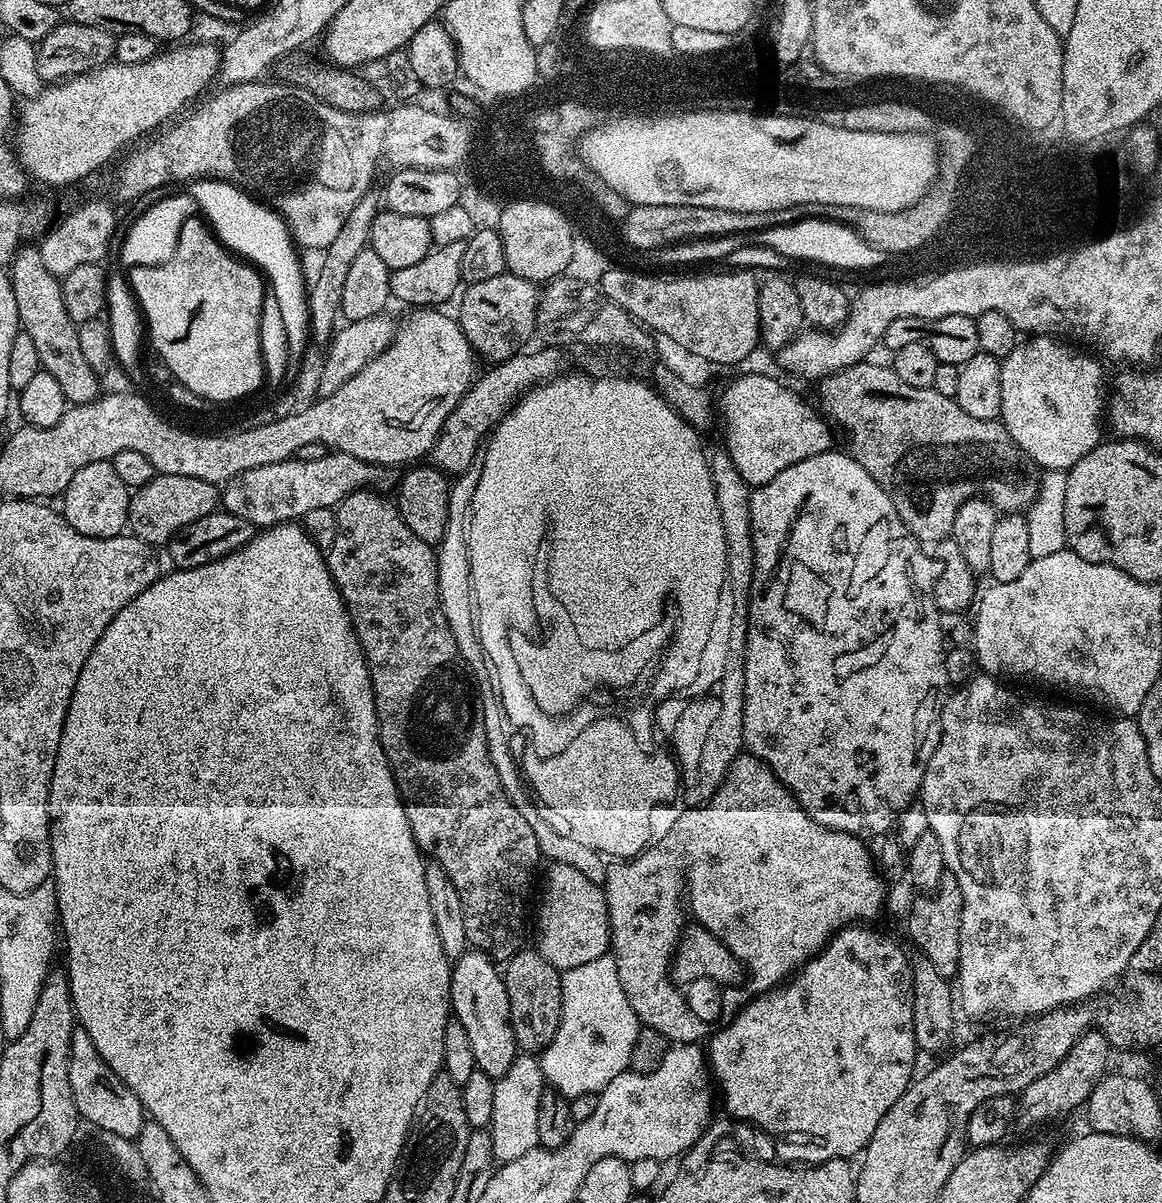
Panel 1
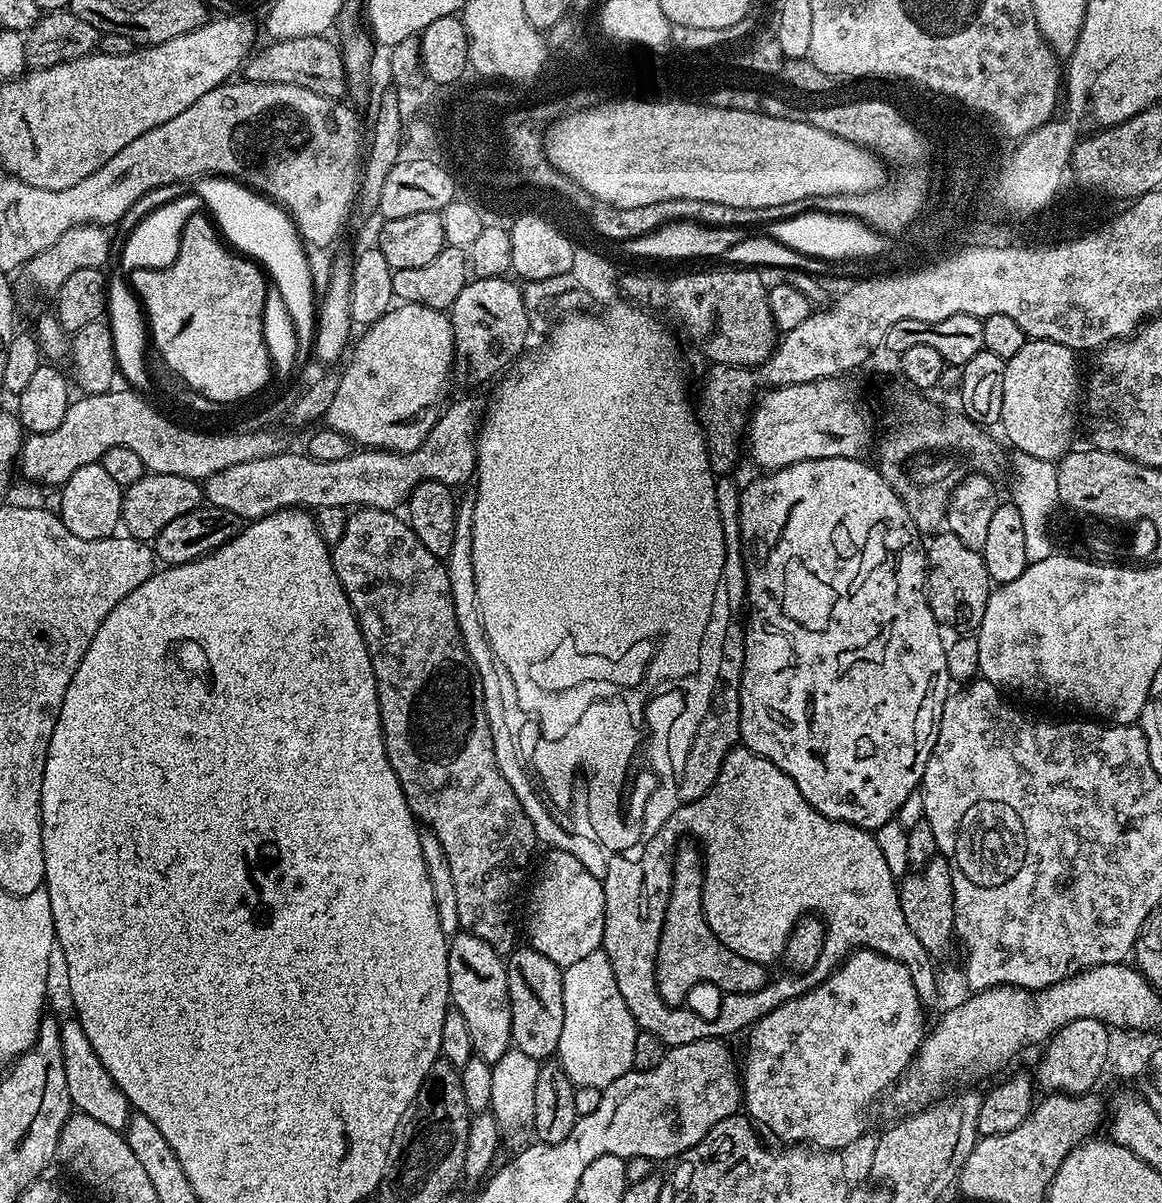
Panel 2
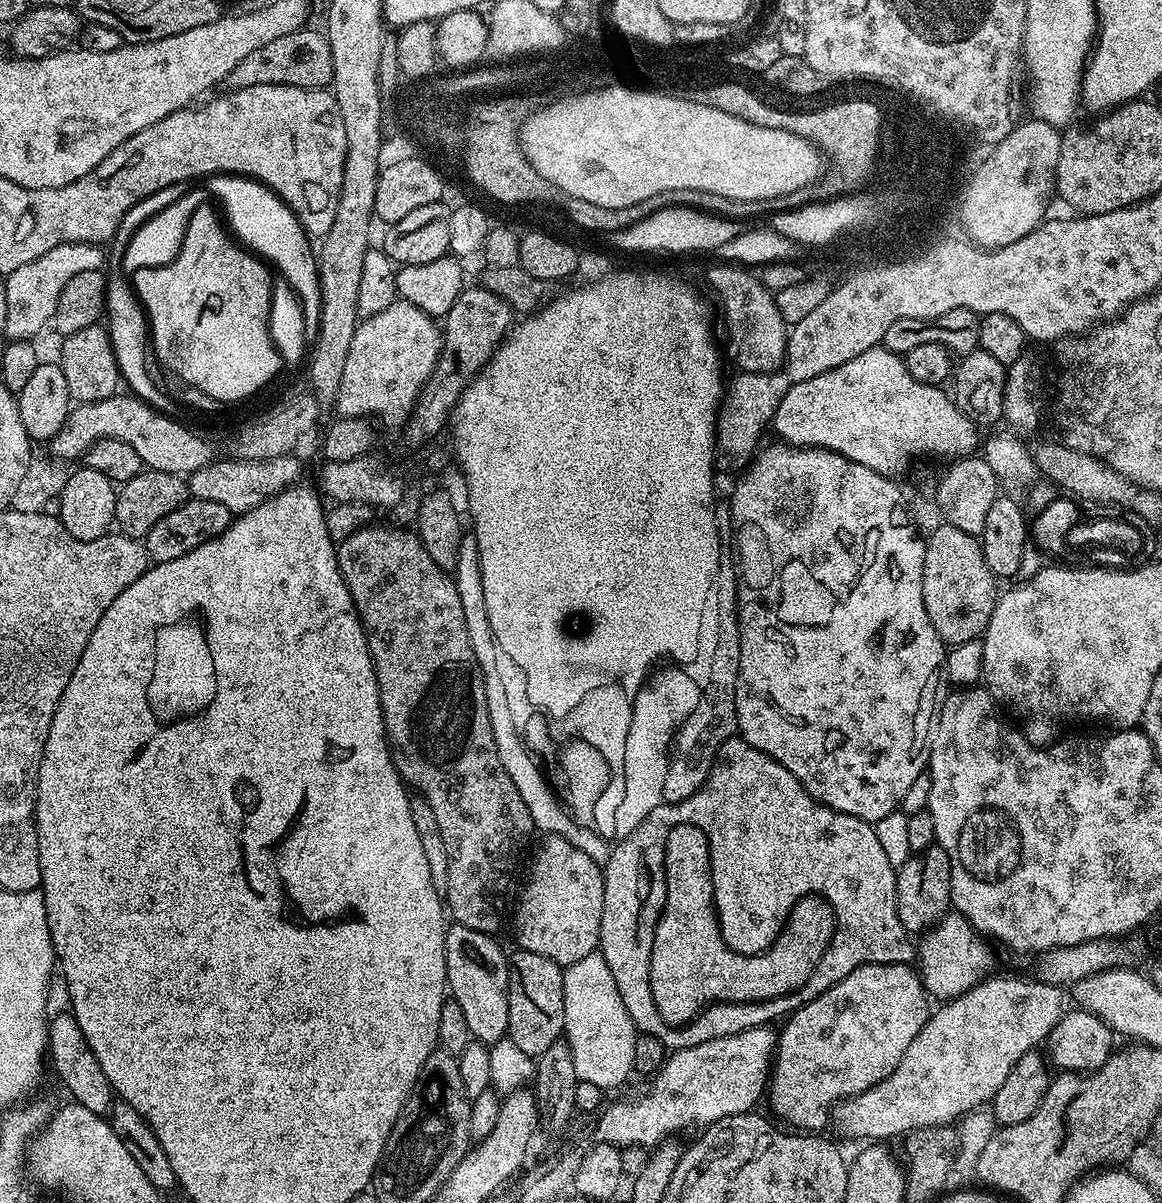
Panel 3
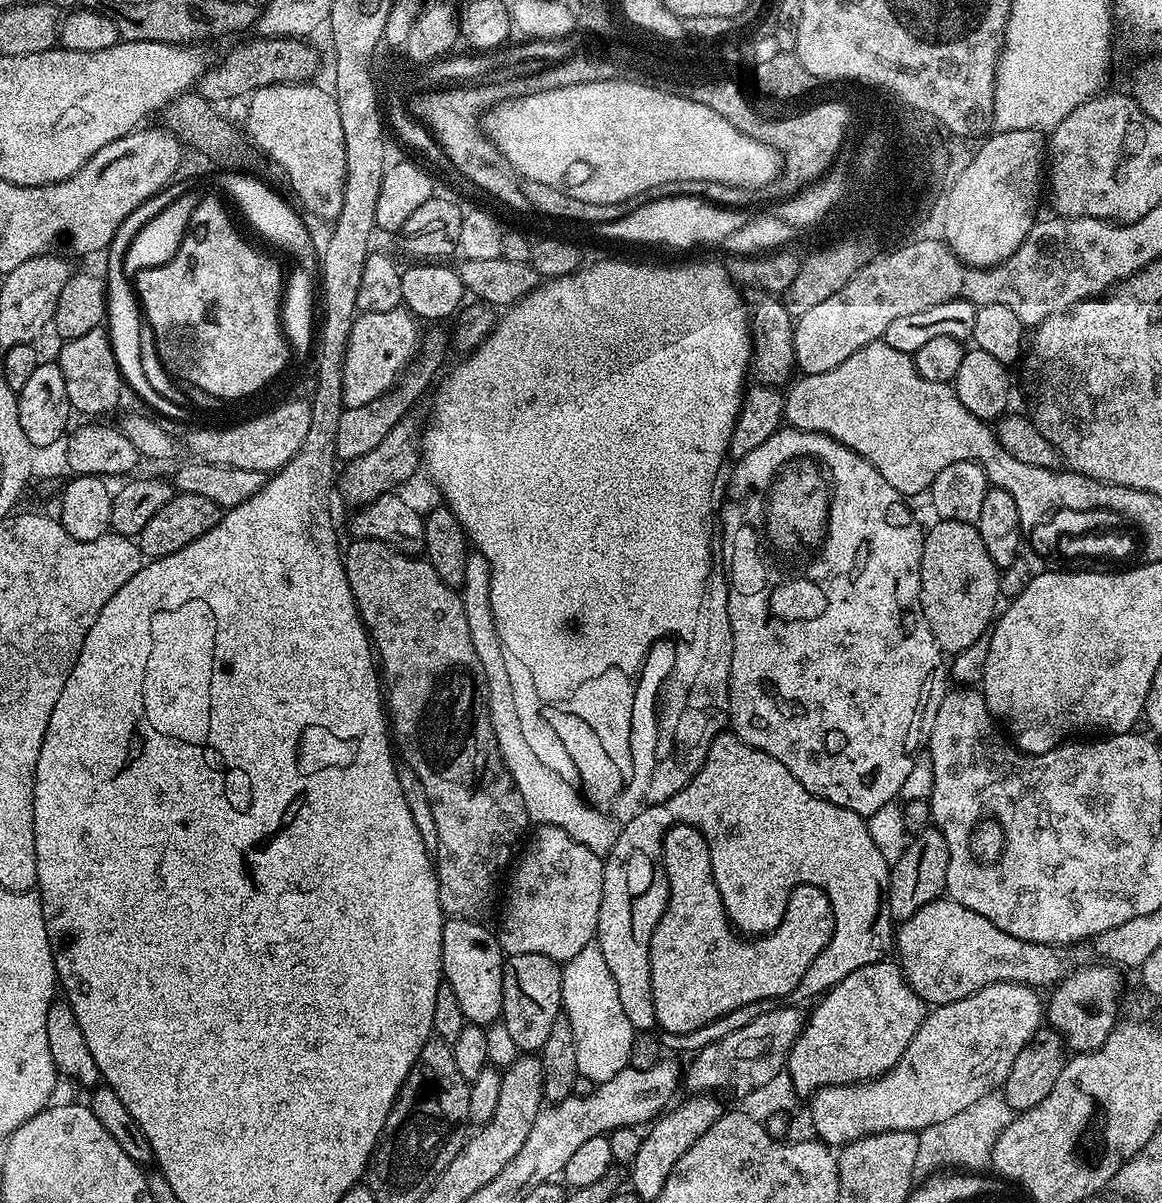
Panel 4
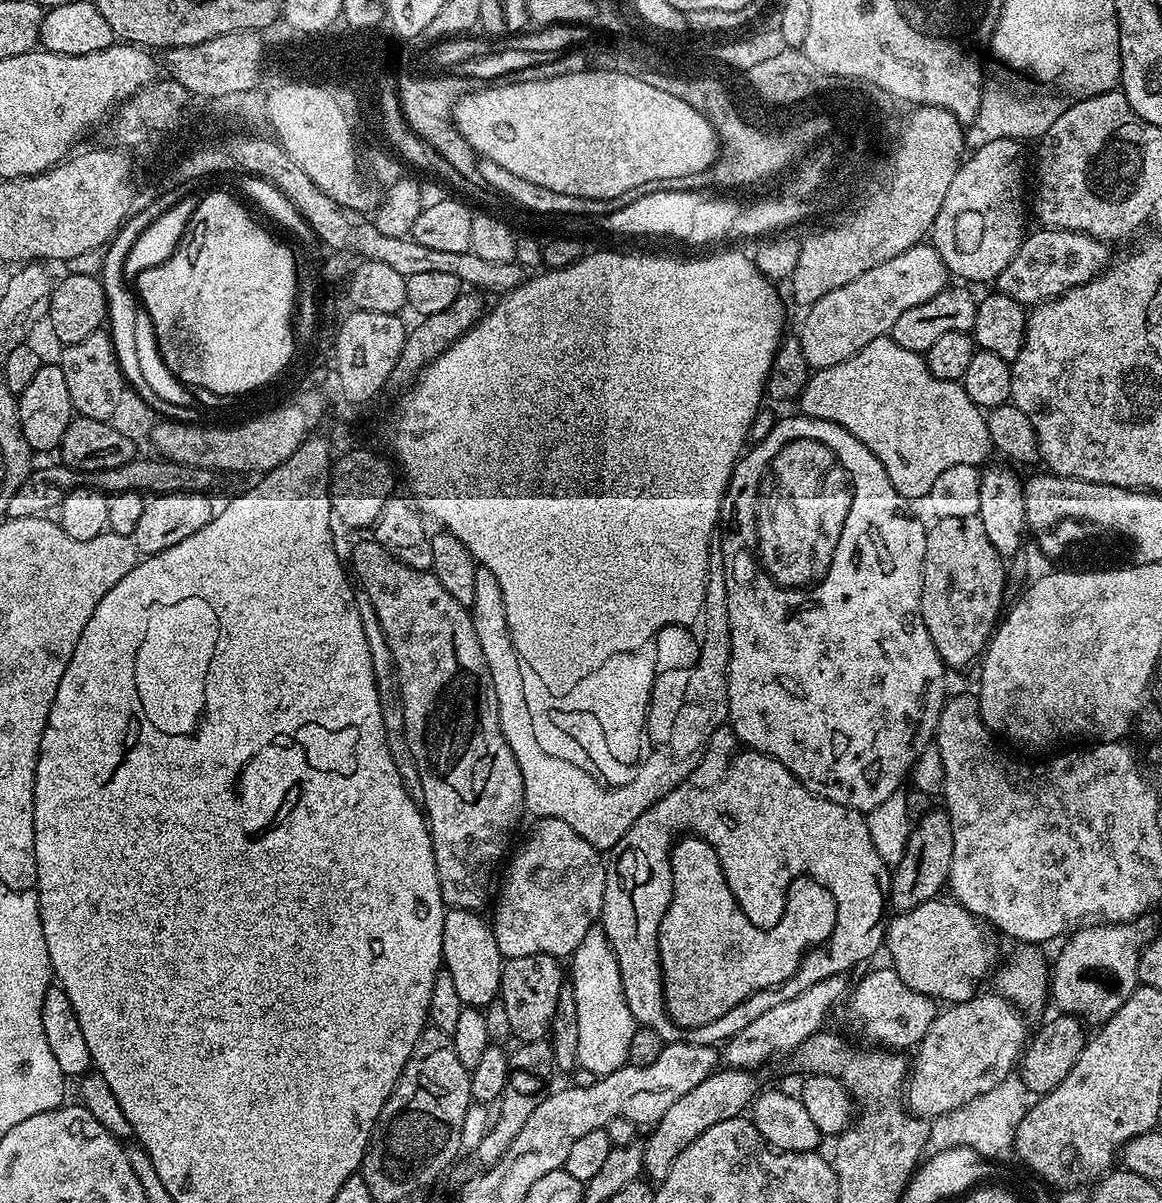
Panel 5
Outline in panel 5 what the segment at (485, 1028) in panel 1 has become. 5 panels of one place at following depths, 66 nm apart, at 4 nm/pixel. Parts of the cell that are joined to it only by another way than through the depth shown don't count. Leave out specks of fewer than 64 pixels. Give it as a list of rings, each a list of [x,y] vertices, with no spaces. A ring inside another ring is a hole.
[[[448,908],[444,914],[442,926],[442,964],[454,978],[454,987],[458,990],[458,998],[465,1006],[483,1010],[492,1000],[500,994],[500,979],[504,969],[505,957],[500,955],[498,942],[494,938],[489,921],[480,917],[479,911],[467,912],[461,908]]]

